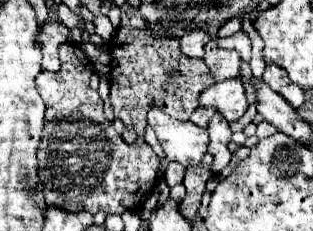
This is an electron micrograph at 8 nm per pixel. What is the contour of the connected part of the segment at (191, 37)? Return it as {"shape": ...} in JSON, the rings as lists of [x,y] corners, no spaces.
{"shape":[[[193,28],[193,32],[187,32],[181,38],[181,52],[189,58],[203,58],[203,48],[209,40],[209,32],[205,32],[203,28]]]}

